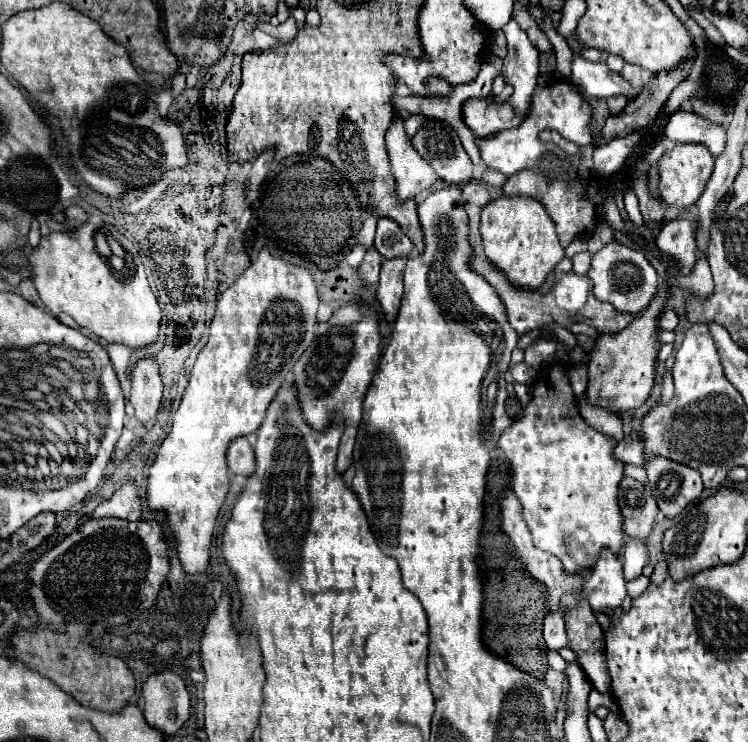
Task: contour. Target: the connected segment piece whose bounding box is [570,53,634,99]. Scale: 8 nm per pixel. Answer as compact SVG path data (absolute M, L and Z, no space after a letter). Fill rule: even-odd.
M574 53L570 79L580 93L592 99L606 99L612 95L624 95L630 99L634 89L628 79L616 71L610 71L606 63L590 63L580 53Z

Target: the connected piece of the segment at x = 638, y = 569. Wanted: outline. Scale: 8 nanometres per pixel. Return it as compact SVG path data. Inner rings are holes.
M630 539L624 547L624 579L634 581L636 577L640 577L646 561L648 561L648 553L644 541Z

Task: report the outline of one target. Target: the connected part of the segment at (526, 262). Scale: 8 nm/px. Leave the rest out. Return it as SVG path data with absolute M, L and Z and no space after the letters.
M498 197L482 207L480 233L486 257L508 275L516 287L538 289L546 275L564 259L556 225L544 205L532 197Z

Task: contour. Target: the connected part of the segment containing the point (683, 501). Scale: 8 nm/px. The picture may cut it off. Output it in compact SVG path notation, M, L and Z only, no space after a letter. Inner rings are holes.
M648 457L644 461L644 469L648 473L648 483L652 495L660 507L660 511L674 519L680 511L700 497L702 479L700 473L692 467L680 465L676 461L668 461L666 457Z

